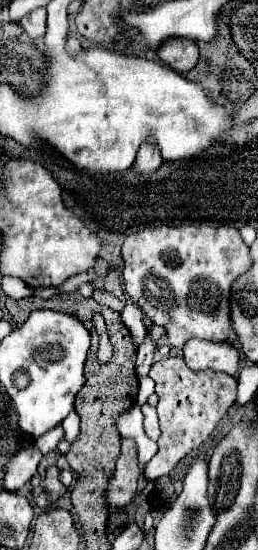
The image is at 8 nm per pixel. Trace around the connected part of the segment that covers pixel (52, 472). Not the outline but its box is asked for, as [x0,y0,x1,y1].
[42,465,64,493]

